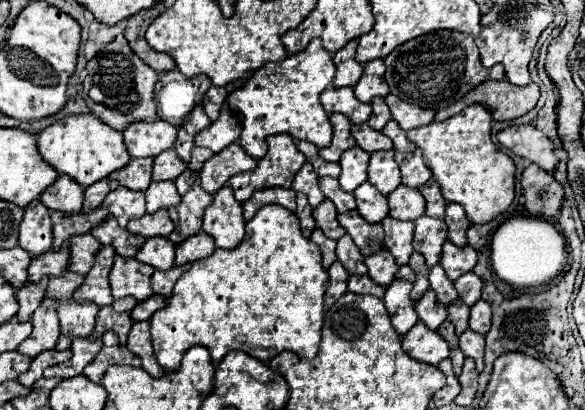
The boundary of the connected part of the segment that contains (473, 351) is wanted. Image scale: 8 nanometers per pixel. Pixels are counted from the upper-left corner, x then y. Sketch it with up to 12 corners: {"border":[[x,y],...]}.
{"border":[[472,330],[460,336],[460,350],[484,368],[484,336]]}

